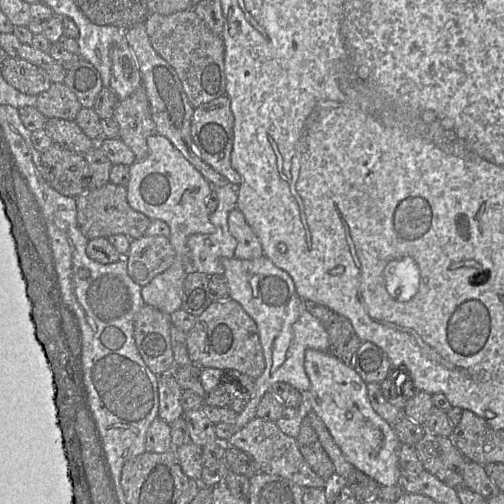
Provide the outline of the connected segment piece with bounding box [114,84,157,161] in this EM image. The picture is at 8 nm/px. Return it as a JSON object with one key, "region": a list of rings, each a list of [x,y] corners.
{"region":[[[143,84],[130,96],[118,101],[114,119],[119,126],[119,138],[131,148],[136,160],[146,159],[149,154],[147,139],[157,130]]]}

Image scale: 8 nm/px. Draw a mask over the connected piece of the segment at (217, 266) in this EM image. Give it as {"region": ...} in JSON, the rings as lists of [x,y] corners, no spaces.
{"region":[[[232,184],[214,187],[219,203],[217,209],[210,214],[210,221],[215,226],[211,234],[193,234],[189,236],[187,246],[190,251],[190,262],[195,271],[209,276],[224,275],[222,258],[235,257],[237,240],[229,231],[228,216],[237,208],[237,187]]]}

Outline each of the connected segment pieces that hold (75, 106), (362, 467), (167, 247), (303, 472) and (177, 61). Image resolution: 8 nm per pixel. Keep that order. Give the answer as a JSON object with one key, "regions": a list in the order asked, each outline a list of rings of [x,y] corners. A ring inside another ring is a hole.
{"regions":[[[[52,82],[50,88],[47,91],[40,93],[37,97],[36,107],[45,117],[47,117],[47,119],[57,118],[76,120],[76,117],[82,108],[76,94],[64,82]]],[[[314,349],[306,350],[304,367],[310,381],[309,390],[303,393],[305,408],[321,419],[345,459],[379,486],[398,485],[401,474],[398,450],[401,442],[393,425],[373,409],[366,383],[360,375],[330,352]]],[[[144,235],[131,239],[126,256],[129,276],[141,287],[167,270],[176,257],[168,237]]],[[[255,417],[224,444],[250,454],[257,465],[258,472],[280,476],[302,488],[330,488],[333,485],[311,469],[298,448],[296,438],[284,434],[275,422]]],[[[193,9],[170,15],[150,13],[145,27],[154,49],[176,70],[194,108],[226,95],[225,46],[222,35],[213,33]]]]}

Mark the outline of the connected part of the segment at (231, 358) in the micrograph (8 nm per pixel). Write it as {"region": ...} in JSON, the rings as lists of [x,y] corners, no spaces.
{"region":[[[230,298],[213,301],[197,316],[194,327],[186,334],[186,343],[192,362],[201,368],[237,370],[253,379],[265,369],[258,327],[241,304]]]}

